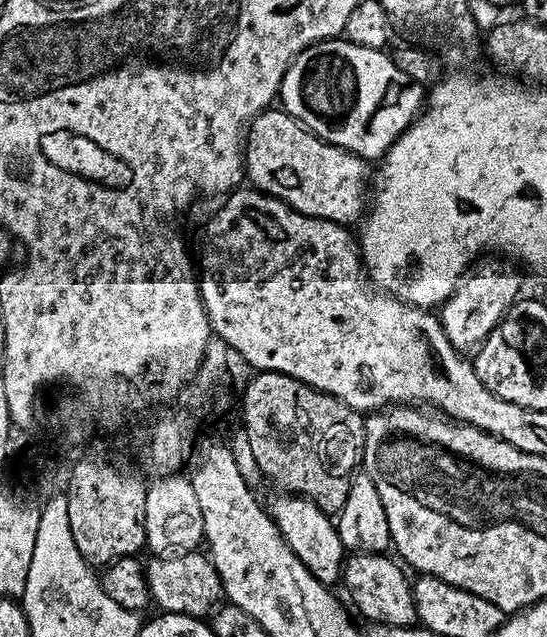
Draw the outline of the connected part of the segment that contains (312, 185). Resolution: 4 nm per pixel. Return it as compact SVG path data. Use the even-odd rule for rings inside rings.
M270 108L262 114L256 114L247 127L243 143L243 170L254 187L263 194L269 194L285 202L292 210L299 211L312 218L326 218L329 222L342 224L356 223L362 217L367 206L367 174L365 178L366 159L324 142L322 138L305 129L281 108Z

